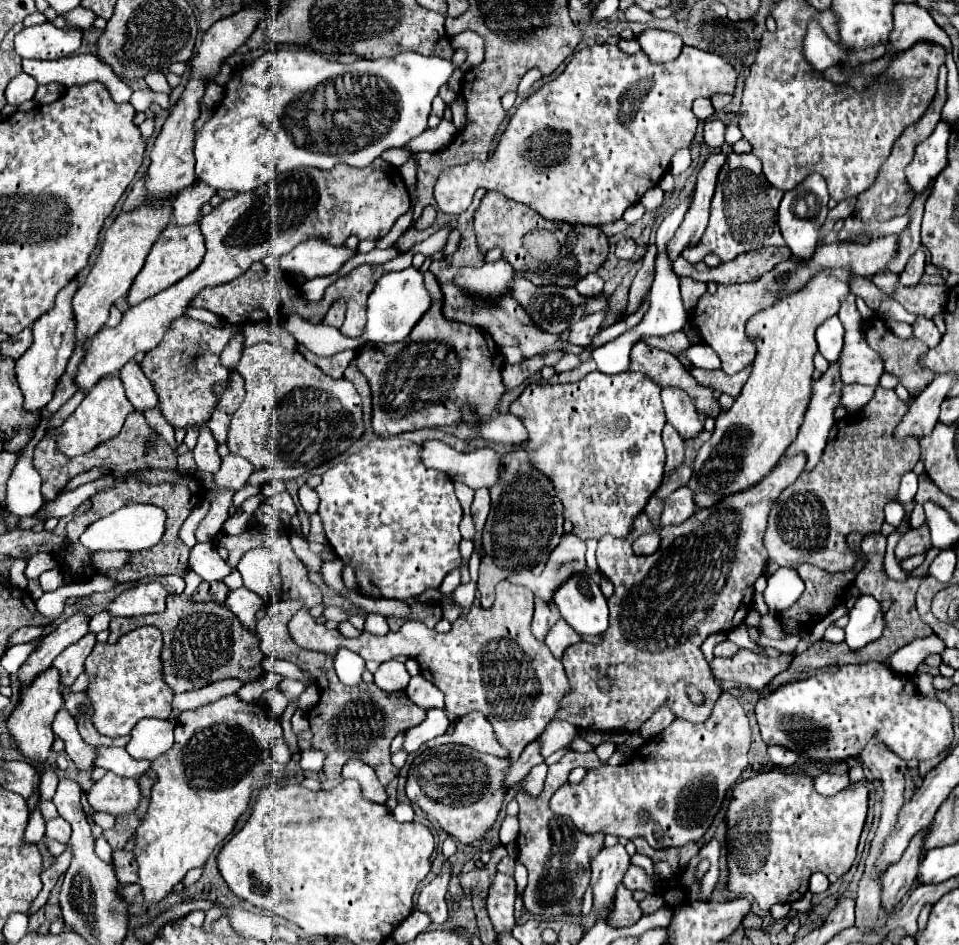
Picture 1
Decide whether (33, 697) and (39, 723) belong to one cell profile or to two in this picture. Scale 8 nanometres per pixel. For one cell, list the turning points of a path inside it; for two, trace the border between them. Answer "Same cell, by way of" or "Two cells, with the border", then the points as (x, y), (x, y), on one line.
Same cell, by way of (36, 710)

